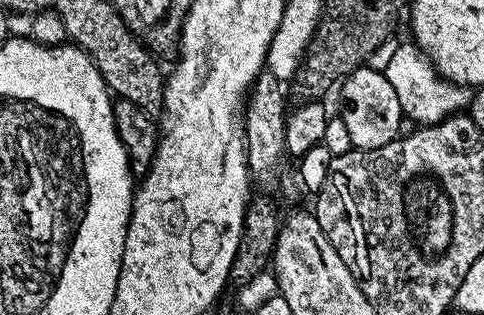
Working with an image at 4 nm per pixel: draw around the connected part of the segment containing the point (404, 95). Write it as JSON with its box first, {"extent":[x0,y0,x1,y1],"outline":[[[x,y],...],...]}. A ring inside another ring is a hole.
{"extent":[383,42,467,124],"outline":[[[416,42],[401,43],[389,55],[389,64],[383,67],[395,97],[399,97],[402,116],[414,119],[414,124],[441,123],[450,115],[464,112],[467,107],[467,91],[462,84],[451,83],[441,78],[437,68],[429,62]],[[466,94],[466,95],[465,95]]]}

